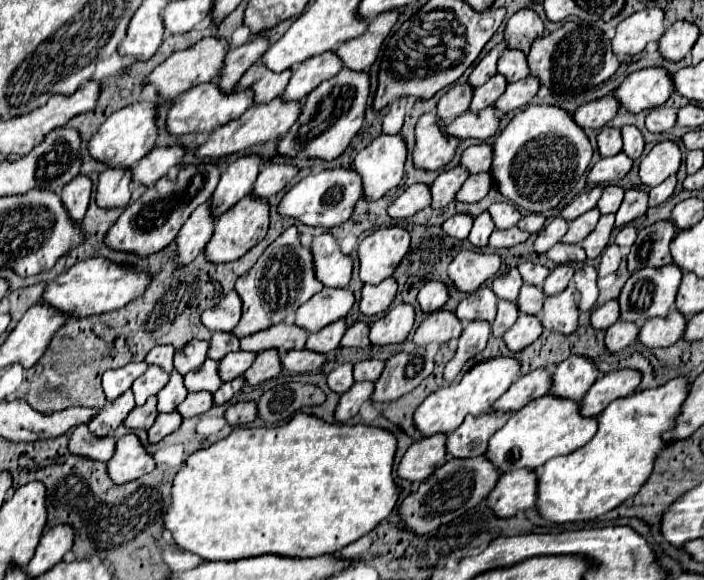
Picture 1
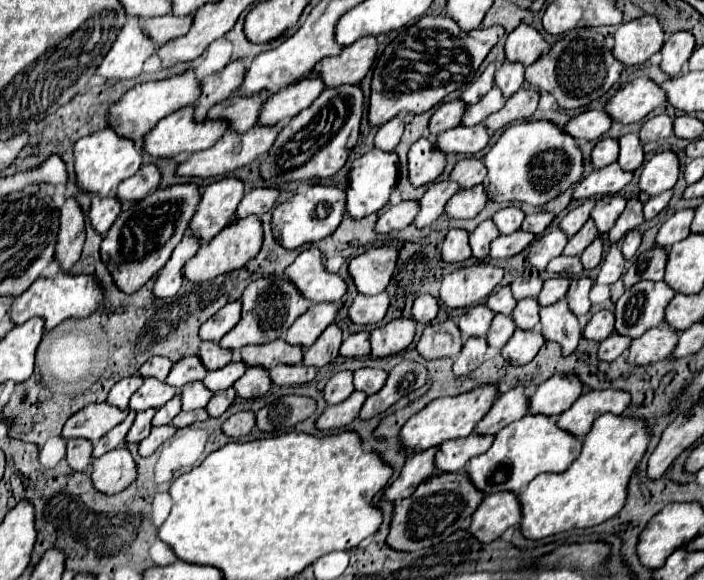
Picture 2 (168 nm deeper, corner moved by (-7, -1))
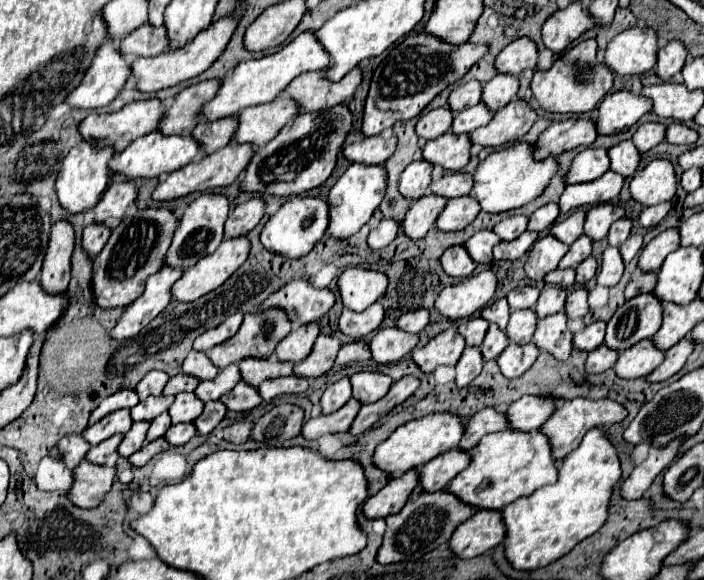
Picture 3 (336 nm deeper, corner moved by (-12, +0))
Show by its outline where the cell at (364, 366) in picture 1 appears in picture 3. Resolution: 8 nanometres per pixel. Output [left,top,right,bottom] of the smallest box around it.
[350,371,392,403]

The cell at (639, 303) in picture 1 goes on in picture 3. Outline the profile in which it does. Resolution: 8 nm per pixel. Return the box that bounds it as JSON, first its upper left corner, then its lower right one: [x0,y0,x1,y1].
[604,293,664,351]

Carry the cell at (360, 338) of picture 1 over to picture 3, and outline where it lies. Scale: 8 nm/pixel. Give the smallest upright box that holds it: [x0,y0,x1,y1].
[336,339,370,367]

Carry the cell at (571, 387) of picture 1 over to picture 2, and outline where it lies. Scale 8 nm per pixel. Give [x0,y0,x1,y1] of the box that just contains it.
[529,376,583,416]

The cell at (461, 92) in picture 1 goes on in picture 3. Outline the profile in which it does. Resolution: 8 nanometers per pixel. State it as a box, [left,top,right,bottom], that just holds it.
[416,107,454,139]

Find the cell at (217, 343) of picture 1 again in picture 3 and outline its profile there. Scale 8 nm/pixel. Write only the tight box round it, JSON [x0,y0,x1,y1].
[182,351,220,379]

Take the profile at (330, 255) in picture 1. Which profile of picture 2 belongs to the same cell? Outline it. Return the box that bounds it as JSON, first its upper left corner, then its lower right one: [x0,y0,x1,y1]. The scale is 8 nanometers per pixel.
[285,248,347,304]

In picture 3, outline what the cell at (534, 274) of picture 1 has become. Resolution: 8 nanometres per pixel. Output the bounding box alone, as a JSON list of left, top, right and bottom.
[508,285,540,309]

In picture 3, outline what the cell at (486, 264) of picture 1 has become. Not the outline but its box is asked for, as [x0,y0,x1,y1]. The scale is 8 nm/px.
[436,271,498,319]

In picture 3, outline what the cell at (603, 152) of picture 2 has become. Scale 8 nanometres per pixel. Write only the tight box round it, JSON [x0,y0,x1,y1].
[566,147,610,183]

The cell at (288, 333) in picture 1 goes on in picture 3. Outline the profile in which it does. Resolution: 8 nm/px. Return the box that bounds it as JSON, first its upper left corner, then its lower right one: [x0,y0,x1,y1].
[238,357,294,387]

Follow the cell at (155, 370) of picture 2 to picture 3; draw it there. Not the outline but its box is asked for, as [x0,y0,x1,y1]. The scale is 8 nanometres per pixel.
[136,371,168,399]

